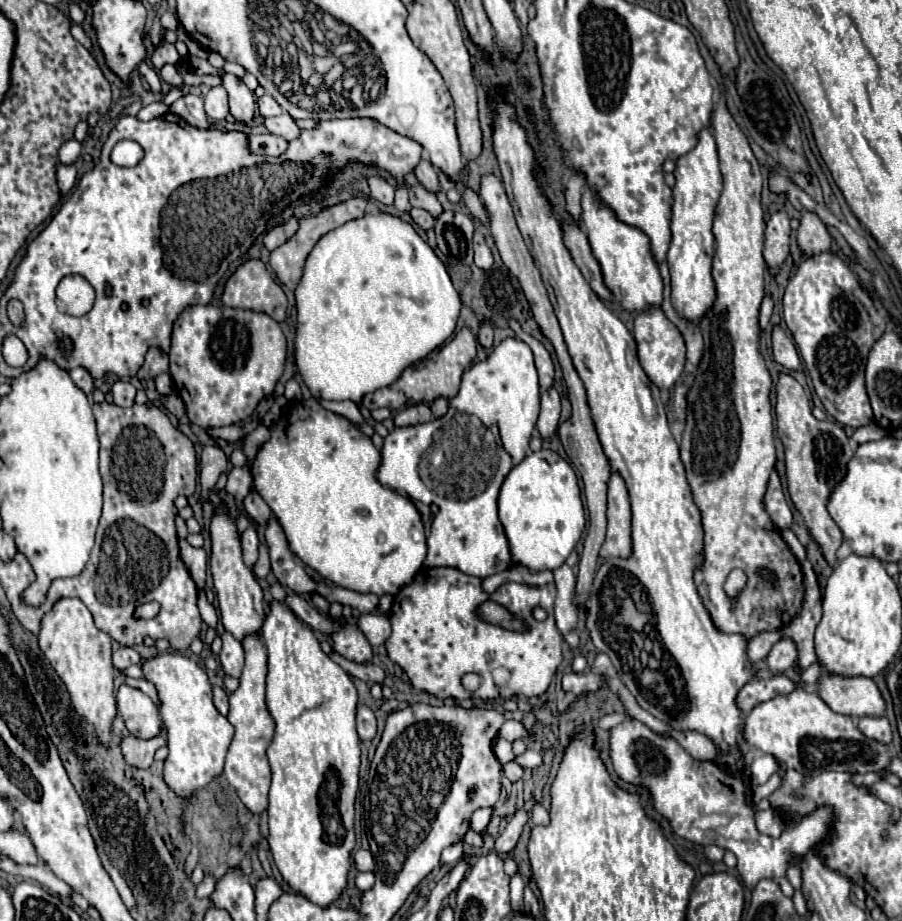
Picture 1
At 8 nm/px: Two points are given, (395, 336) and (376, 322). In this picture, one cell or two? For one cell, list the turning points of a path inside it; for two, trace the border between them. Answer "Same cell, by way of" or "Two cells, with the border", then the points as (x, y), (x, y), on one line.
Same cell, by way of (384, 333)

